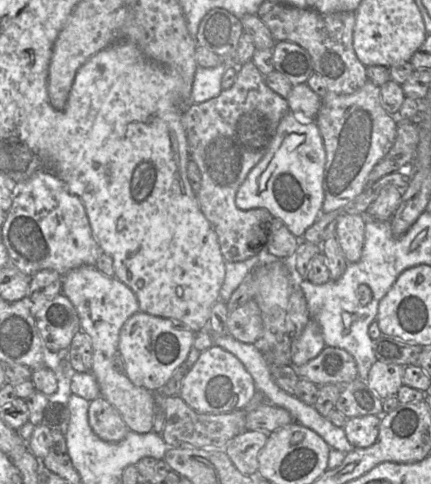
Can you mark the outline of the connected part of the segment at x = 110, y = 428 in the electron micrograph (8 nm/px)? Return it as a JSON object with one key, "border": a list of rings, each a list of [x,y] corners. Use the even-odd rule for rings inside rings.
{"border":[[[102,396],[89,402],[88,422],[97,436],[109,443],[122,441],[130,430],[118,410]]]}

